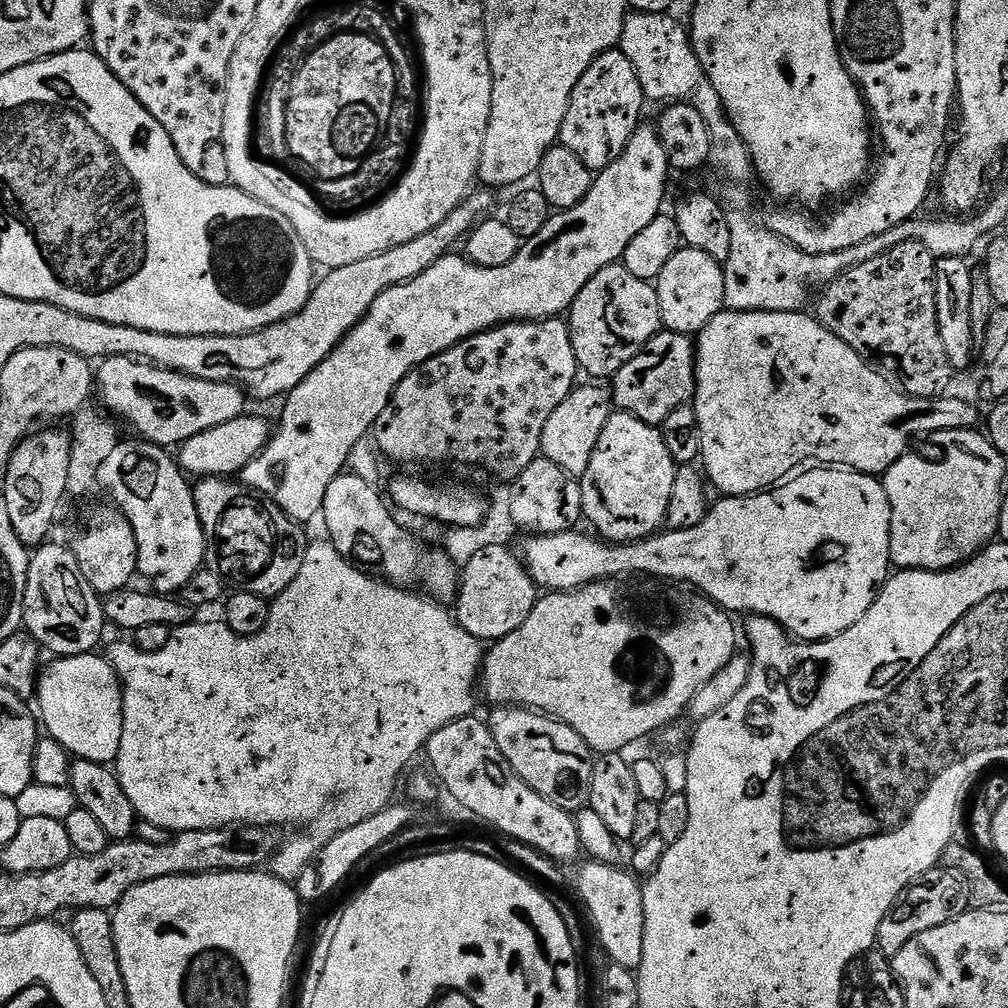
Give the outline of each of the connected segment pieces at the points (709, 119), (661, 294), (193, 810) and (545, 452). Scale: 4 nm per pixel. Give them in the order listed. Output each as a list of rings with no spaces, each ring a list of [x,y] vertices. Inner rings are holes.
[[[632,12],[624,17],[620,31],[618,51],[626,54],[638,73],[638,82],[642,82],[645,101],[664,100],[663,102],[687,102],[696,107],[698,114],[706,121],[706,130],[710,130],[711,167],[716,167],[732,184],[744,184],[753,179],[754,169],[750,150],[742,142],[742,134],[734,130],[718,90],[704,77],[698,54],[692,49],[692,38],[687,27],[675,20],[675,15],[667,12]]]
[[[682,246],[666,262],[662,274],[654,281],[660,307],[660,323],[669,332],[695,337],[718,313],[725,311],[726,278],[724,265],[702,254],[702,250]]]
[[[321,538],[321,540],[313,539],[309,543],[306,550],[306,559],[302,561],[302,570],[298,570],[298,578],[294,578],[294,582],[290,582],[290,586],[286,586],[286,590],[282,590],[271,601],[272,609],[270,610],[270,622],[266,622],[266,630],[262,630],[253,636],[239,636],[234,634],[234,630],[230,630],[228,625],[223,622],[217,624],[196,624],[197,622],[189,622],[181,624],[180,627],[172,629],[170,634],[170,642],[166,642],[166,646],[162,646],[162,650],[154,650],[147,652],[146,650],[138,650],[135,643],[116,644],[109,652],[106,652],[106,659],[112,665],[116,672],[116,677],[120,680],[120,689],[124,692],[124,721],[122,722],[122,746],[118,750],[114,761],[114,771],[116,777],[120,780],[122,790],[126,790],[126,798],[130,798],[130,802],[134,806],[137,817],[146,822],[154,822],[154,826],[162,826],[169,834],[178,832],[189,832],[190,830],[214,830],[215,828],[227,828],[229,826],[239,826],[241,824],[252,824],[255,828],[271,828],[273,830],[281,830],[280,828],[301,828],[304,832],[296,832],[289,838],[288,844],[281,843],[276,849],[275,856],[270,861],[270,871],[272,875],[277,876],[280,880],[295,882],[302,874],[302,870],[306,870],[306,866],[327,846],[333,838],[338,834],[342,834],[344,830],[350,830],[352,826],[358,826],[358,822],[366,822],[366,818],[374,818],[374,814],[378,814],[389,804],[393,803],[394,796],[392,791],[396,788],[396,779],[404,772],[404,767],[415,758],[416,755],[423,753],[427,746],[427,742],[438,730],[442,730],[444,726],[448,726],[450,722],[456,719],[466,718],[473,715],[477,711],[475,696],[478,696],[478,681],[482,676],[484,667],[484,658],[486,655],[485,645],[478,638],[474,638],[474,634],[466,634],[466,630],[462,630],[462,626],[457,622],[455,615],[451,611],[448,612],[443,603],[437,602],[435,599],[429,598],[427,595],[421,594],[416,590],[406,588],[397,588],[394,584],[389,584],[387,580],[381,580],[375,575],[369,574],[367,571],[361,570],[352,561],[347,560],[344,555],[339,552],[331,540]]]
[[[588,382],[585,388],[583,386],[573,388],[566,402],[562,402],[562,406],[558,406],[554,414],[550,414],[550,418],[546,421],[546,430],[542,430],[540,451],[543,459],[554,462],[554,466],[558,466],[567,476],[573,478],[586,474],[586,466],[590,466],[594,458],[598,438],[602,438],[602,430],[614,411],[609,393],[595,386],[600,387]]]

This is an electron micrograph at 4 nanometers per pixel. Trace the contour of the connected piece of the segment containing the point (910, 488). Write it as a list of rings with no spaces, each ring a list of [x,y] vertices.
[[[970,428],[935,432],[930,444],[940,451],[937,460],[909,450],[882,474],[886,498],[890,502],[890,558],[900,570],[947,572],[949,568],[958,568],[980,555],[997,539],[1000,531],[1002,494],[1006,491],[1005,456],[994,450],[983,431]]]

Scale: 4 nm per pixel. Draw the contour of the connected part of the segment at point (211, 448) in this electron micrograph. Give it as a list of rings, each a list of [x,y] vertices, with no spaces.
[[[245,414],[230,422],[222,422],[222,426],[214,426],[214,430],[202,430],[202,434],[194,434],[194,438],[179,445],[178,463],[192,478],[210,476],[232,478],[239,474],[251,460],[259,456],[269,439],[270,428],[268,432],[267,422],[260,416]]]

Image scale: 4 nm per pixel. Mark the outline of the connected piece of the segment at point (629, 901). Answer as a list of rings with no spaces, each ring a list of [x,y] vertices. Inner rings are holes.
[[[588,862],[580,872],[576,884],[580,887],[583,907],[588,907],[590,924],[600,935],[600,944],[608,951],[608,960],[627,968],[639,969],[642,962],[642,942],[644,941],[644,889],[641,881],[631,871],[623,872],[616,864]]]

